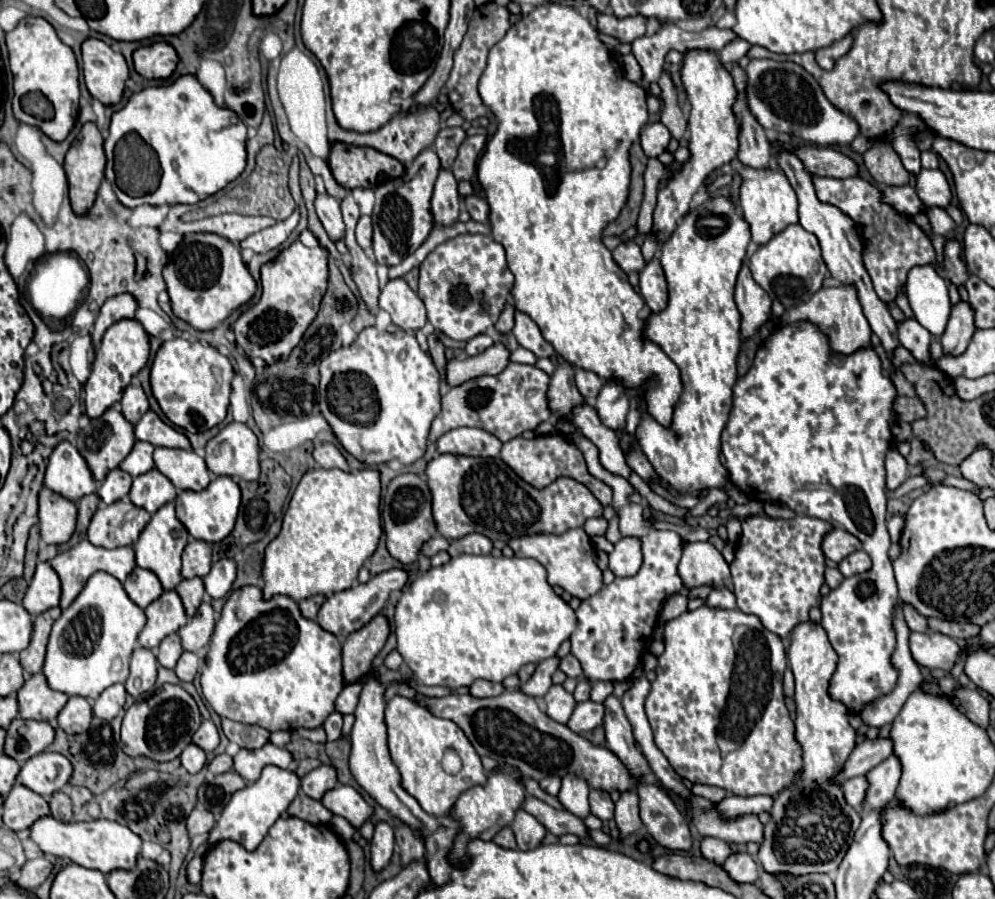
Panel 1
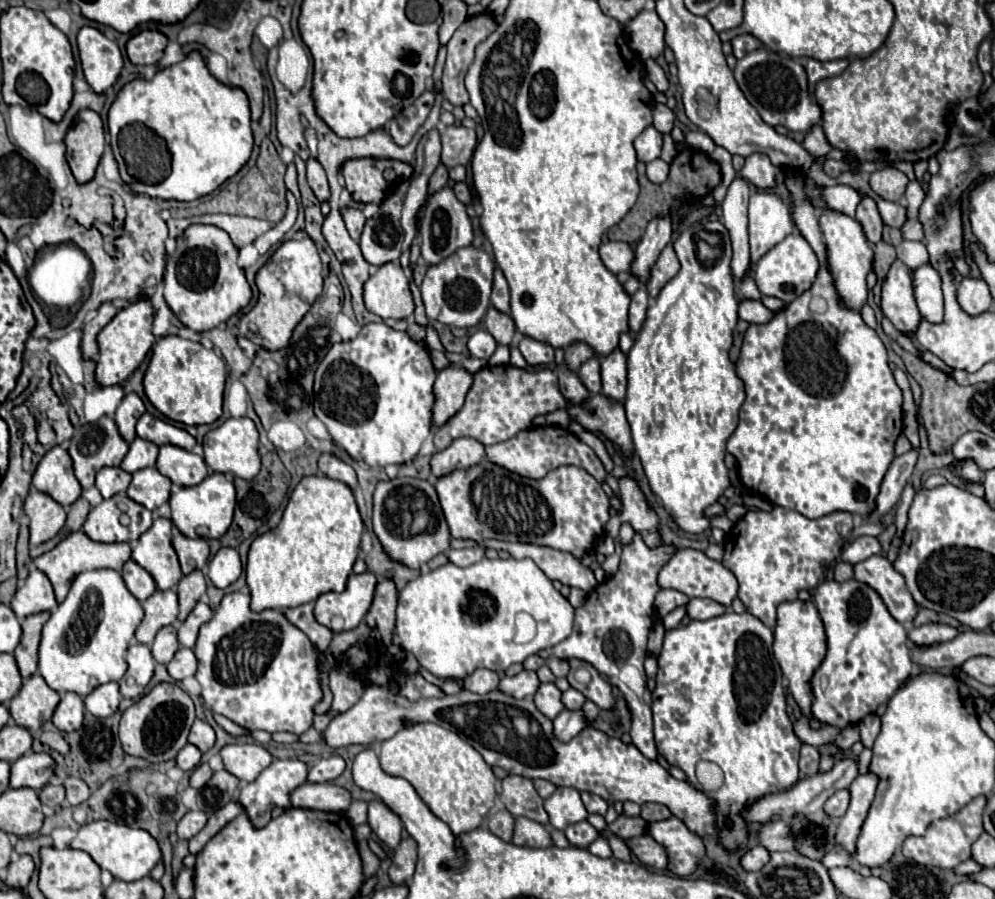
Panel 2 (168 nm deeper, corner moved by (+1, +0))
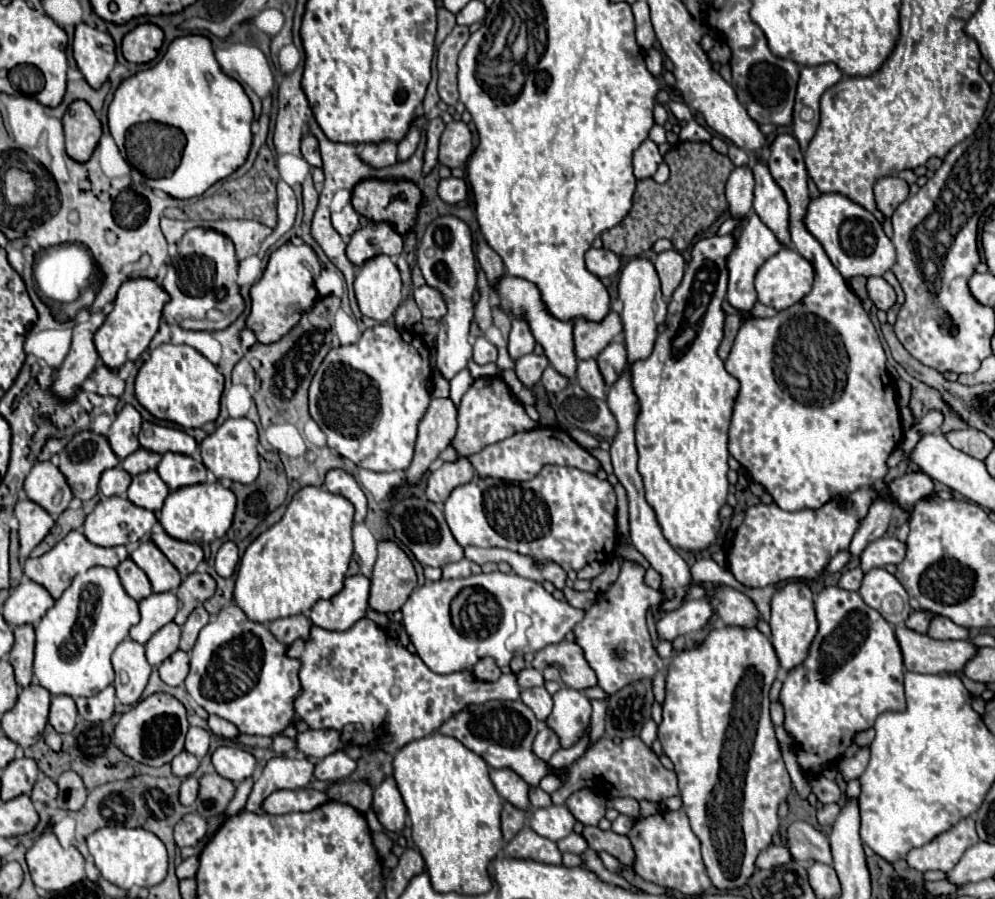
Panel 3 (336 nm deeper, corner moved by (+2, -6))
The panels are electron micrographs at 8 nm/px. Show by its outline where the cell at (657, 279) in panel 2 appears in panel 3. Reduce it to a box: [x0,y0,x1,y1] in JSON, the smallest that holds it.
[655,251,685,301]

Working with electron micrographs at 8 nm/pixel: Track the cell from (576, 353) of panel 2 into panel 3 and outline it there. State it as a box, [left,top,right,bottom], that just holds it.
[573,311,623,359]

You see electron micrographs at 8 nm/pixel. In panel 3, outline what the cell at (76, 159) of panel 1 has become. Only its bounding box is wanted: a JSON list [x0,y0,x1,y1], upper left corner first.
[65,101,101,163]

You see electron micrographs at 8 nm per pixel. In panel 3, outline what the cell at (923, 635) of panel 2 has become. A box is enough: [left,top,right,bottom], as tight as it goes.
[927,615,969,639]

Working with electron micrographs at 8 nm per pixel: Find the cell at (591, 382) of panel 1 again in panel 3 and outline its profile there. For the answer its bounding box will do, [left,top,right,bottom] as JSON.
[577,359,605,399]

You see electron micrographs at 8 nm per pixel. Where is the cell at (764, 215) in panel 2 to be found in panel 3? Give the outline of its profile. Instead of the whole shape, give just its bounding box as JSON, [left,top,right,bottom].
[727,213,781,309]

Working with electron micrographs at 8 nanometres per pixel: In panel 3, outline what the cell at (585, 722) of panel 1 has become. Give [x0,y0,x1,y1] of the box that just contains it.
[535,727,561,759]

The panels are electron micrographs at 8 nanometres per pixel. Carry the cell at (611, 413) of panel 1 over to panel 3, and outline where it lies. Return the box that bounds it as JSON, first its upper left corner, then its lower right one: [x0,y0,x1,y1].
[597,341,627,385]

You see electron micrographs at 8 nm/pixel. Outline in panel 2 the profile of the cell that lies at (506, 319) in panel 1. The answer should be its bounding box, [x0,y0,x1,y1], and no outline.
[492,267,510,313]

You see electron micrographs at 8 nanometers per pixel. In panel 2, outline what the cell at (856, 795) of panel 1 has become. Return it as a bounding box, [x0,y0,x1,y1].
[824,789,850,817]

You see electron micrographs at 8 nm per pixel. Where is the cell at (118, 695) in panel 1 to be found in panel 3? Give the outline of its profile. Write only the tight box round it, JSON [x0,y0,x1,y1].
[75,685,115,721]

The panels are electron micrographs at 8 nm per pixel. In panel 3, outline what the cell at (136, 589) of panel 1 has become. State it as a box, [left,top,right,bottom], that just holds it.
[117,559,153,601]

